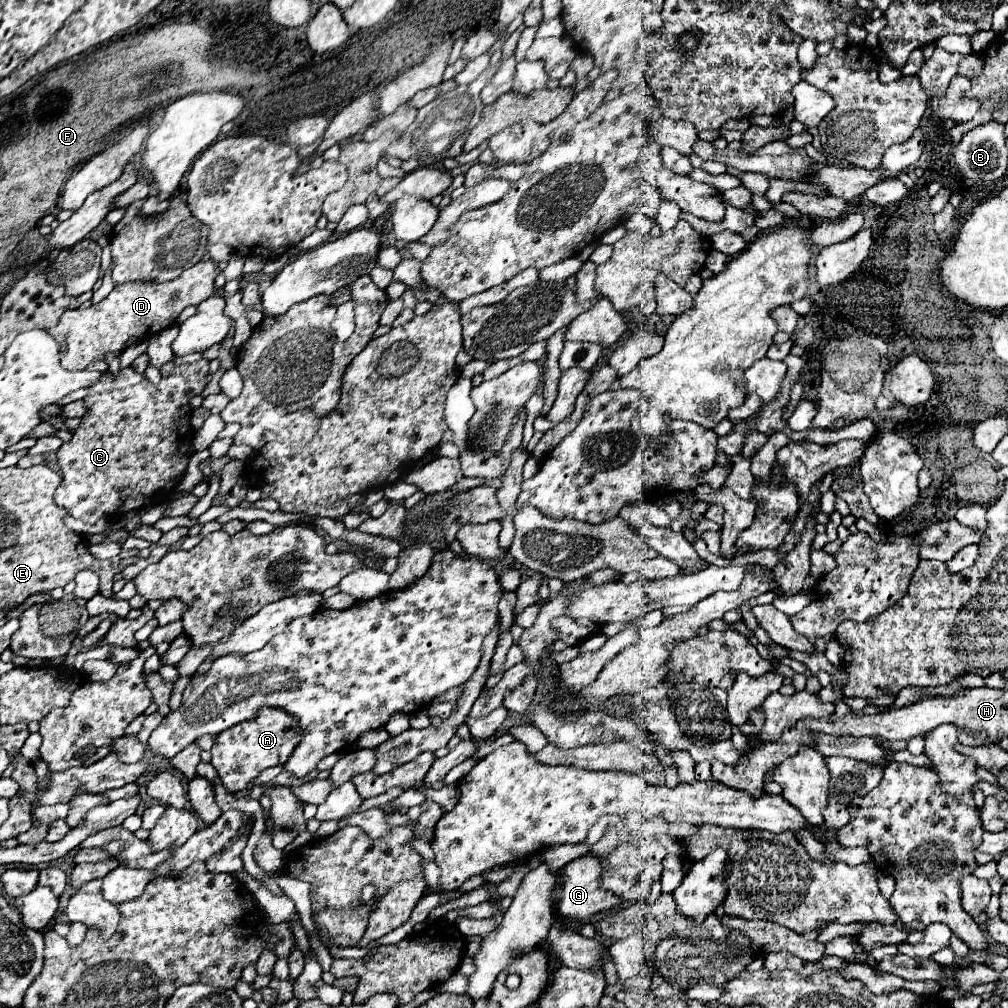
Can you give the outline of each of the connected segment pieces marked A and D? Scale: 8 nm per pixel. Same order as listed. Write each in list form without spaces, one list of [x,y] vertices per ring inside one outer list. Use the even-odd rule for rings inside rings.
[[[262,709],[254,721],[234,725],[216,737],[210,763],[216,767],[224,789],[228,793],[238,793],[248,789],[264,769],[282,765],[294,745],[298,745],[298,733],[294,733],[294,717],[282,713],[280,709]]]
[[[202,259],[190,269],[186,269],[182,275],[166,283],[134,281],[134,283],[118,285],[98,305],[70,311],[70,321],[66,315],[68,311],[64,311],[58,325],[46,329],[58,341],[58,345],[66,341],[66,351],[60,353],[60,365],[64,369],[86,369],[94,361],[104,361],[108,353],[120,355],[126,347],[144,341],[144,335],[156,335],[162,329],[174,325],[182,309],[190,305],[198,305],[214,293],[216,275],[218,269],[214,261]],[[68,343],[70,343],[70,353],[68,353]]]

